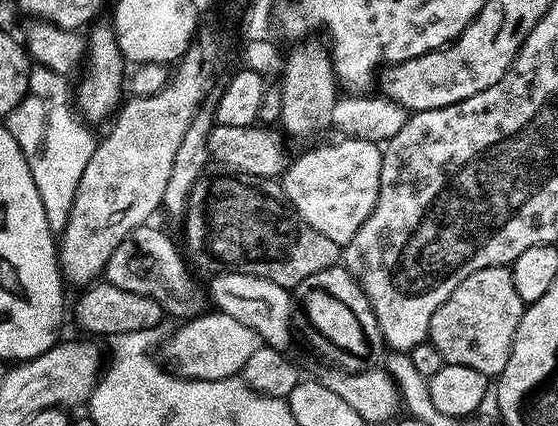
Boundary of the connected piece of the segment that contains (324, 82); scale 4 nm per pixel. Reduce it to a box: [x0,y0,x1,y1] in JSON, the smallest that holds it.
[279,39,339,142]

